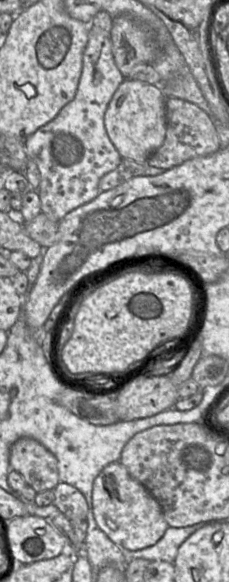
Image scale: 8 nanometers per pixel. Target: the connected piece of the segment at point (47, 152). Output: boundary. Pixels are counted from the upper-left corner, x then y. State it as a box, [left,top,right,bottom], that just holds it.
[24,25,125,222]

